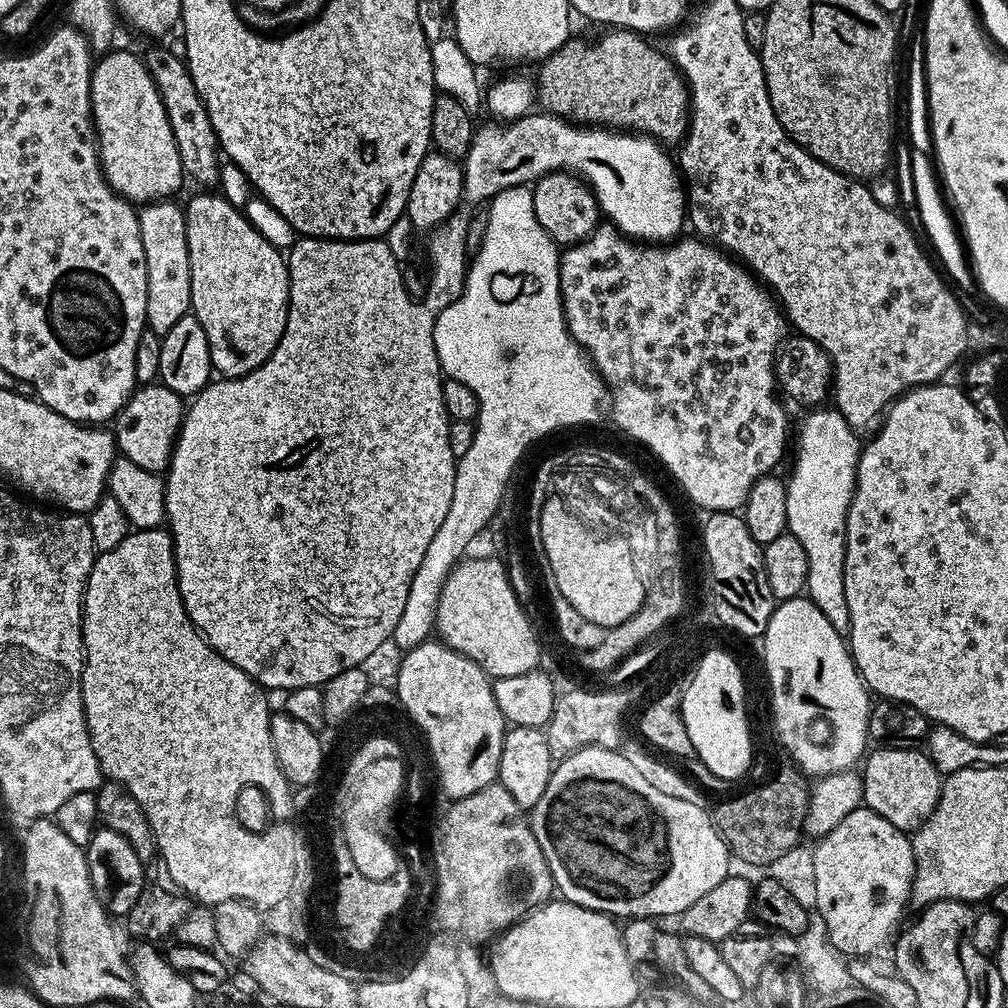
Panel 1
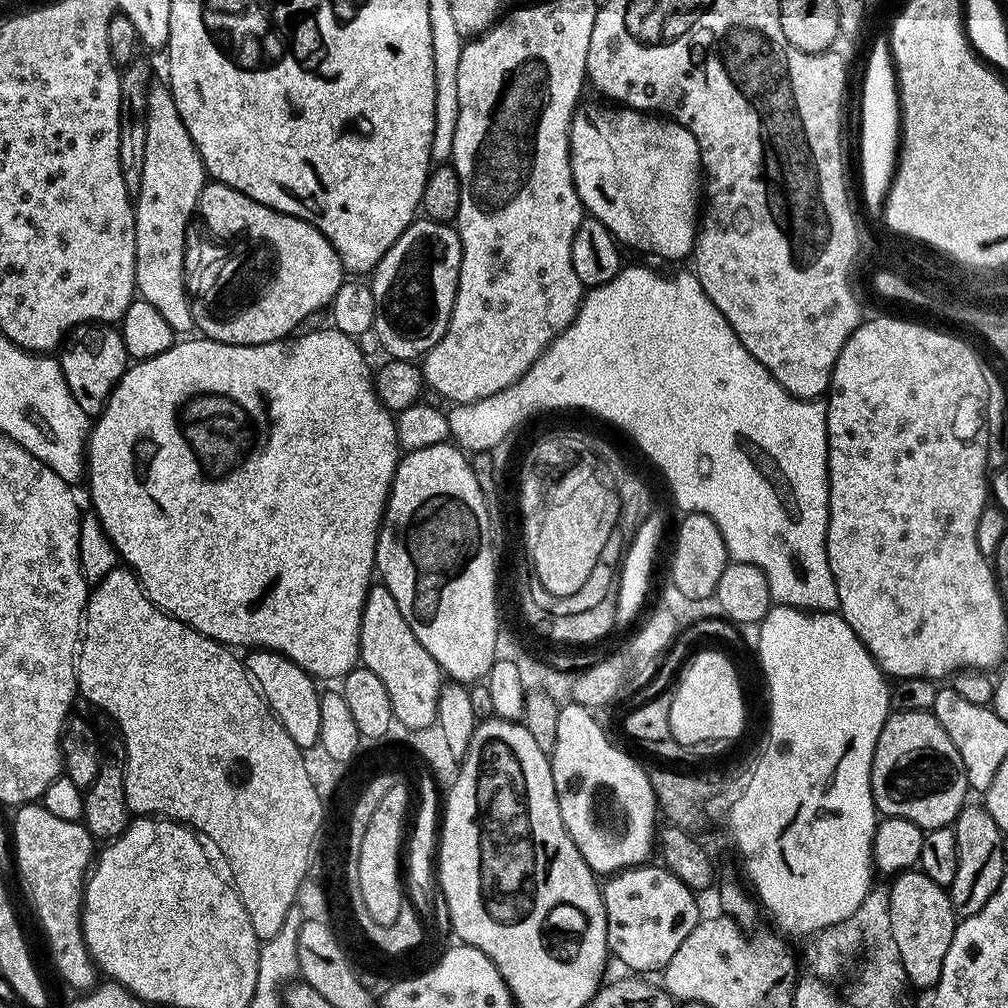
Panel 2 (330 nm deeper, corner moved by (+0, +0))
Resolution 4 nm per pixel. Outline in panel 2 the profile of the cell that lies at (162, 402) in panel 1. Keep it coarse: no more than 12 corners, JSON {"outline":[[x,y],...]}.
{"outline":[[119,327],[72,329],[62,374],[89,418],[130,367]]}

